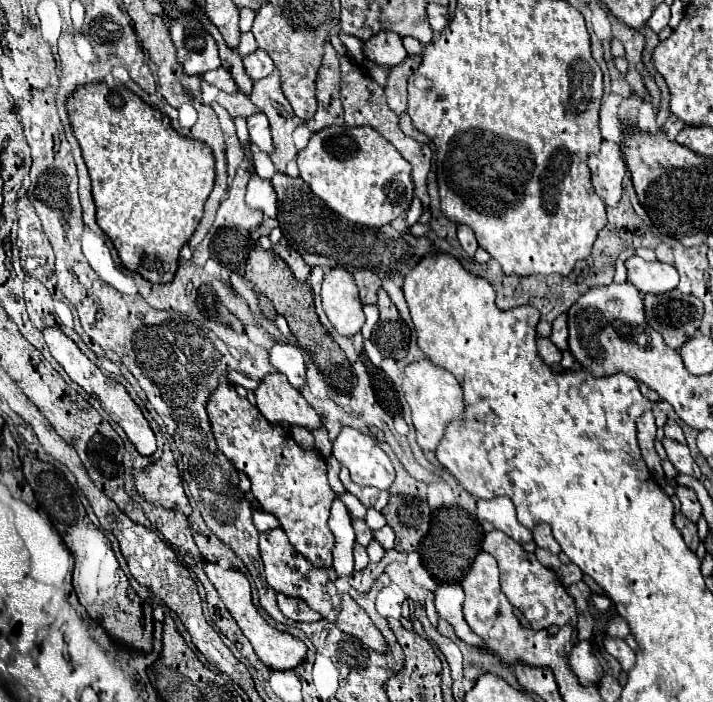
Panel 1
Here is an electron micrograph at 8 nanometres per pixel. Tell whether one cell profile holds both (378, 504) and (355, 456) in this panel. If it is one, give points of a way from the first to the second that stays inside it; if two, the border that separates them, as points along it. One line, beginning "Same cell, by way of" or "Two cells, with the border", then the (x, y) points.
Two cells, with the border (341, 467), (347, 468), (352, 482), (361, 487), (378, 487), (380, 490), (388, 489)

